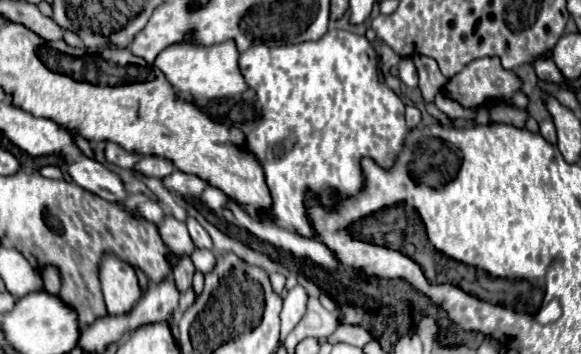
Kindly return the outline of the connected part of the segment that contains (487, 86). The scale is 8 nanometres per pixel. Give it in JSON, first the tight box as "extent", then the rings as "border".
{"extent":[444,59,520,107],"border":[[[478,59],[454,75],[444,93],[464,107],[480,107],[490,99],[508,99],[520,89],[520,79],[500,67],[498,59]]]}

